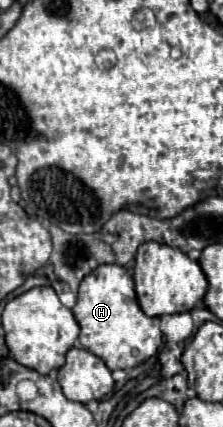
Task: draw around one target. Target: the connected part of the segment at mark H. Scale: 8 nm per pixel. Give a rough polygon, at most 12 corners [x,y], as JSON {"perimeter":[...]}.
{"perimeter":[[101,264],[73,314],[81,346],[109,370],[135,368],[163,342],[133,276]]}

